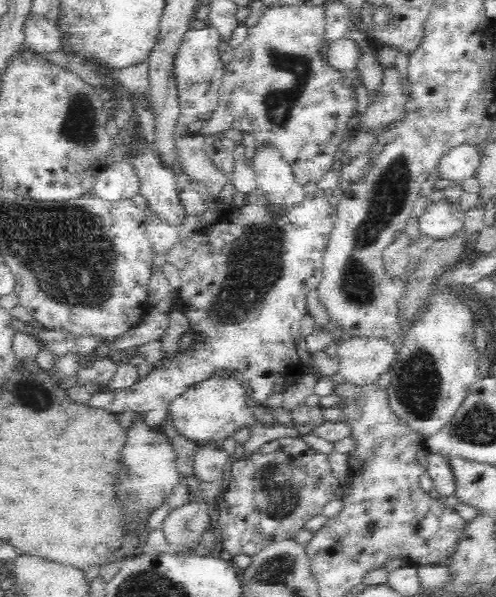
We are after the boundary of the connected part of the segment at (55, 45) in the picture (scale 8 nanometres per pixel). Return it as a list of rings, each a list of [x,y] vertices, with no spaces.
[[[31,16],[25,25],[25,40],[30,51],[35,53],[57,53],[64,51],[63,32],[55,22]]]

